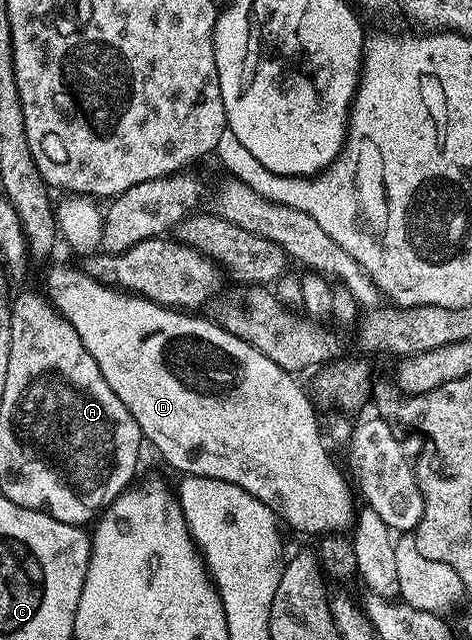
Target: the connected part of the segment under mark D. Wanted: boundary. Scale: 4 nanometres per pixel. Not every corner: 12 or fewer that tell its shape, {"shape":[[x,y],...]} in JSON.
{"shape":[[51,270],[180,475],[352,529],[310,398],[218,321]]}

